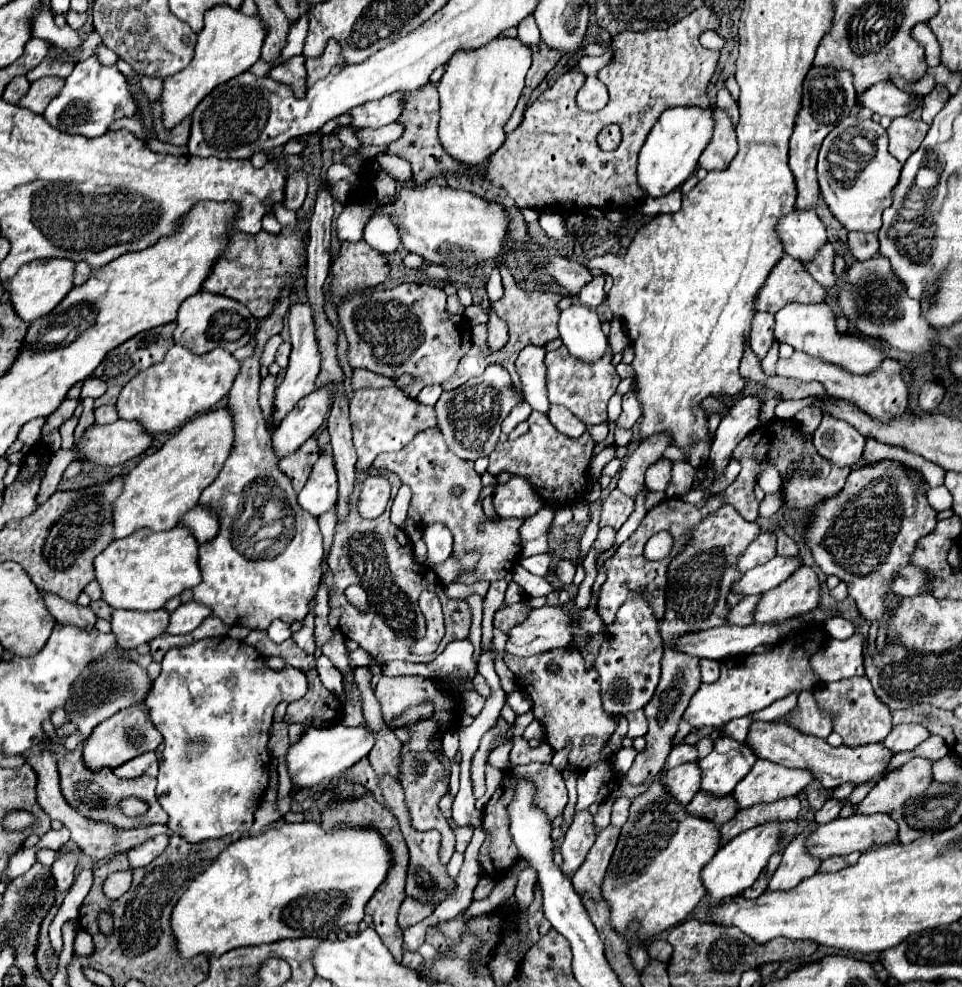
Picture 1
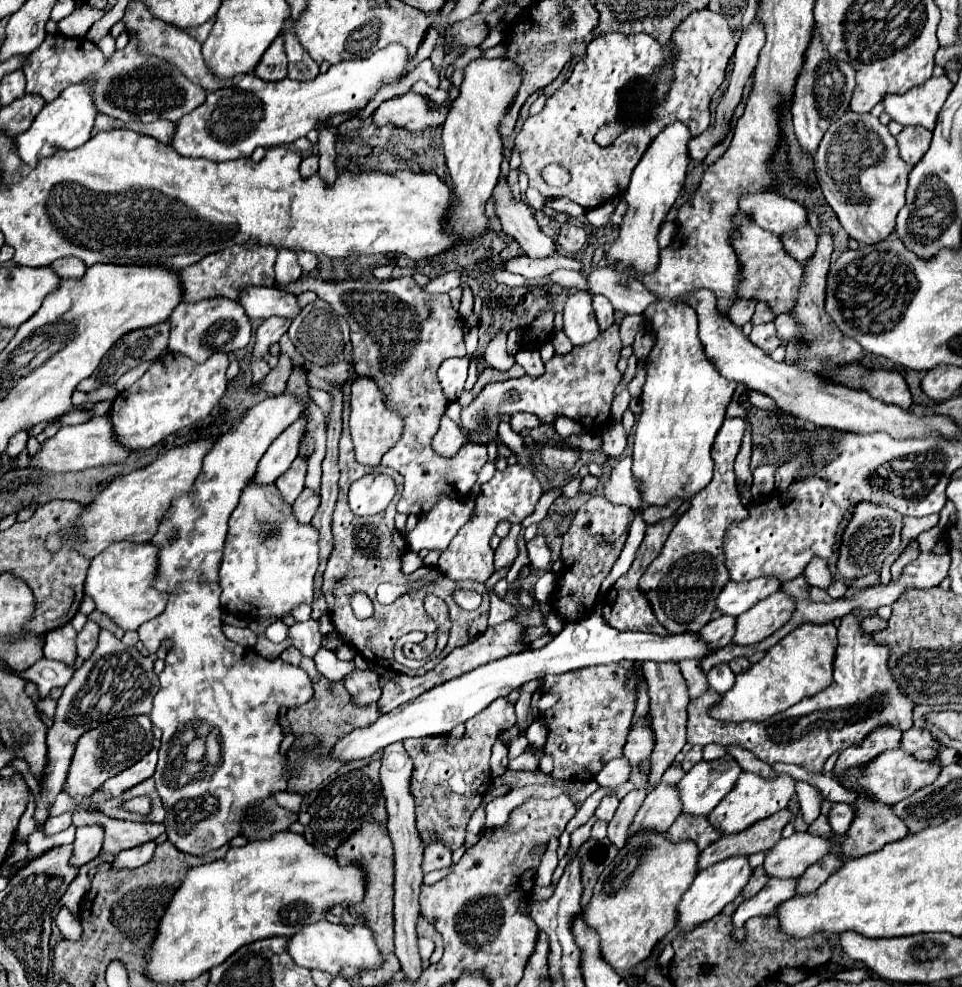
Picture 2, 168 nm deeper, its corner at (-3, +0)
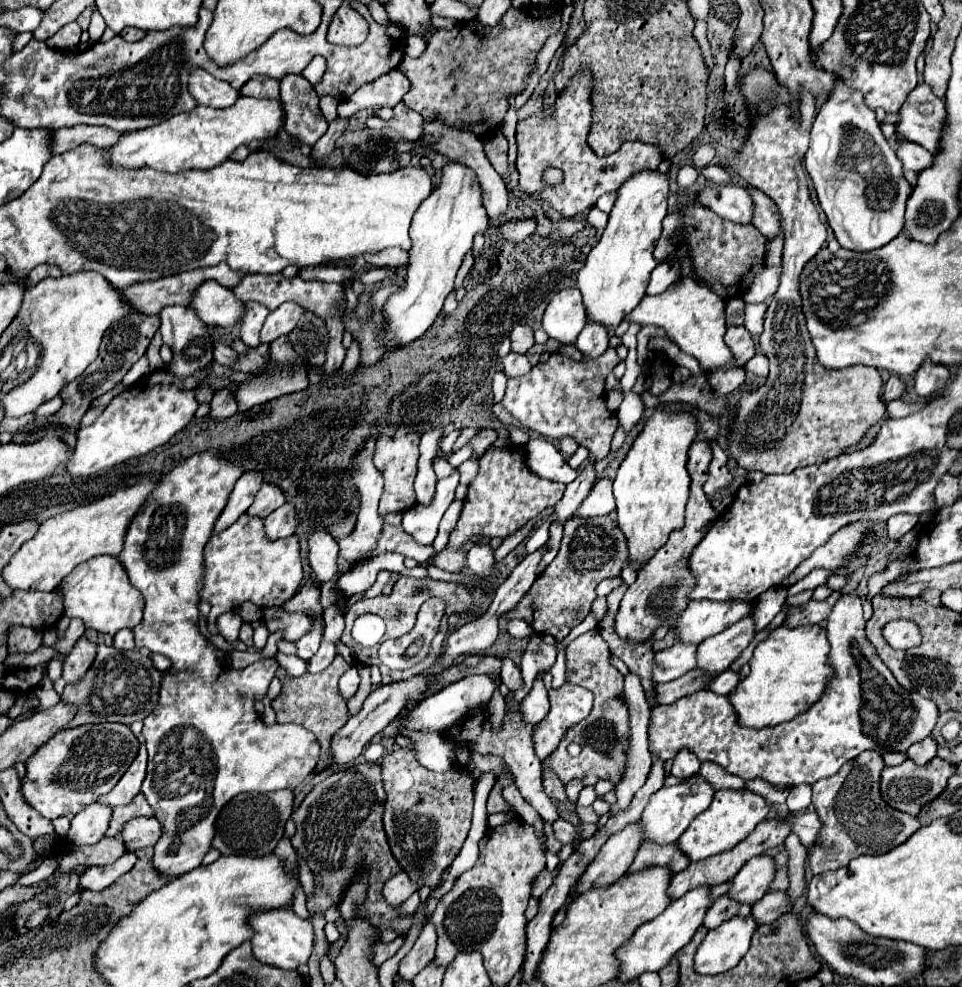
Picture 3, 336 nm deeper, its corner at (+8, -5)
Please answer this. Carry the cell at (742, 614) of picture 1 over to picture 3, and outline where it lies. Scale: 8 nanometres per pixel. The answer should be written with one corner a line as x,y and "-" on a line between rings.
676,642
674,646
658,652
654,666
654,682
670,682
696,668
696,650
698,644
694,642

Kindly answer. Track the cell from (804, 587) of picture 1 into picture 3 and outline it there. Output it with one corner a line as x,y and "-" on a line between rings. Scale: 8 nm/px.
746,616
726,628
724,632
706,638
698,646
698,668
708,670
710,674
724,672
752,642
756,636
756,624
752,616

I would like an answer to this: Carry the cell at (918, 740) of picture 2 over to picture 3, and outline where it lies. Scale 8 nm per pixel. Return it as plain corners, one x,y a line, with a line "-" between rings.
924,738
924,740
916,742
912,748
908,748
908,750
906,750
906,756
908,756
912,762
916,762
916,764
926,764
926,762
930,762
930,760
936,756
936,750
938,750
936,740

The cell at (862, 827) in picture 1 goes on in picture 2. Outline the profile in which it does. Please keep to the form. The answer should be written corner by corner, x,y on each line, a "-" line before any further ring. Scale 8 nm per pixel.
793,833
765,853
763,869
767,877
799,877
809,865
825,857
831,849
833,845
829,839
821,839
809,833

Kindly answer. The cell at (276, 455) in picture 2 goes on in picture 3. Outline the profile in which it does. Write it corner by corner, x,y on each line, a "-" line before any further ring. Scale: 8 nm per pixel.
242,474
240,476
240,480
234,486
234,492
230,494
230,500
228,500
224,512
216,520
214,534
228,528
232,522
238,520
240,514
244,514
248,510
248,506
254,502
254,496
258,494
262,482
264,482
264,474

